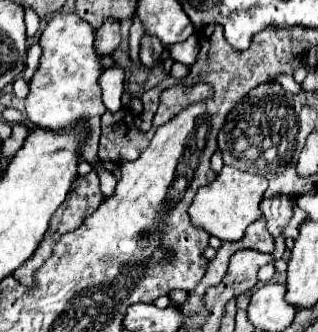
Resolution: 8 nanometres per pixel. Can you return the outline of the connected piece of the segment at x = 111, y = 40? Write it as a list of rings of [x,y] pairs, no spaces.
[[[109,17],[103,21],[103,25],[97,29],[97,39],[95,39],[95,47],[99,51],[99,55],[109,55],[117,45],[119,45],[119,21]]]

